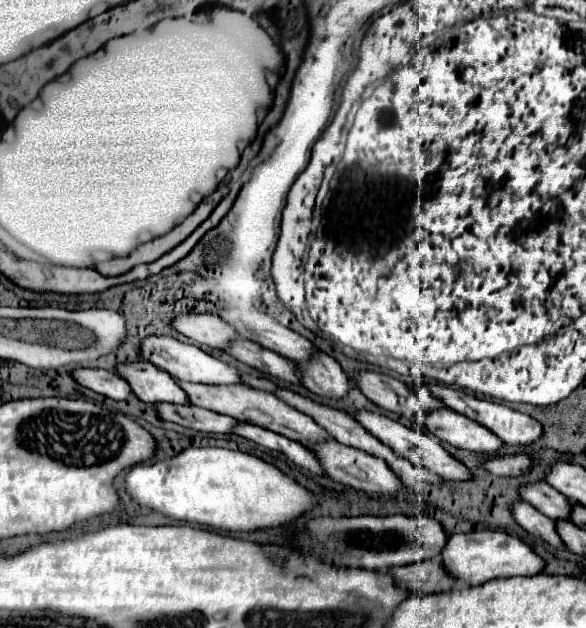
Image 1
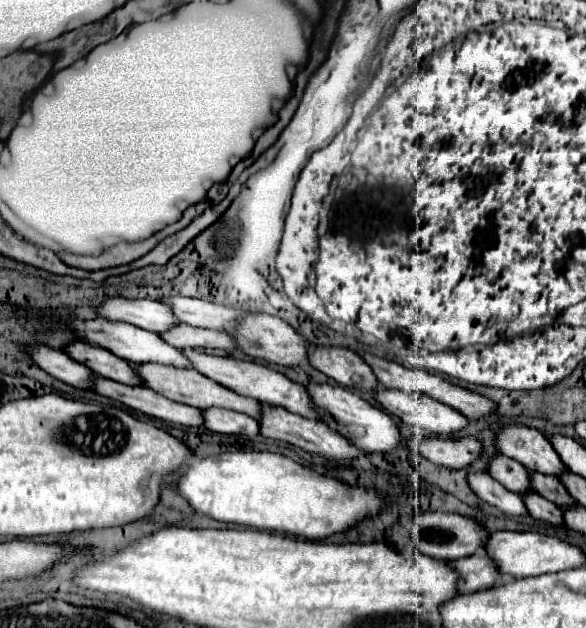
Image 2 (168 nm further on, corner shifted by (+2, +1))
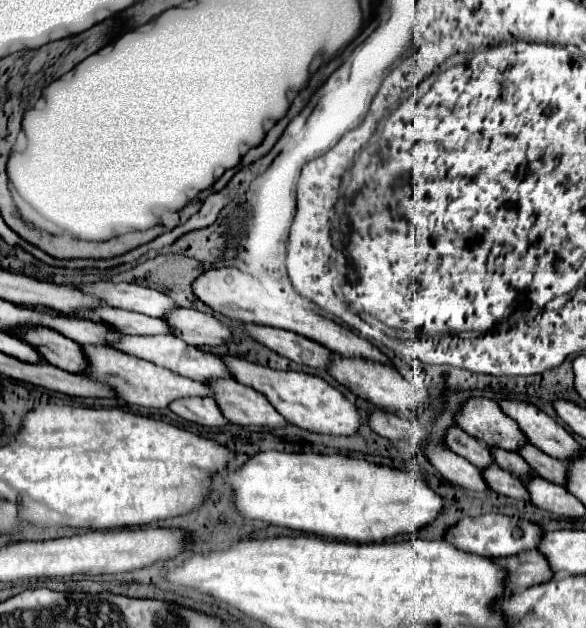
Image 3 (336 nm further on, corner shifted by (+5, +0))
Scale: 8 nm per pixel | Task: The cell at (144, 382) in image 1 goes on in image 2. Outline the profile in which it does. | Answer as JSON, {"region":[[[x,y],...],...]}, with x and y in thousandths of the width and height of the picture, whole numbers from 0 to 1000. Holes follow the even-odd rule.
{"region":[[[121,545],[121,548],[108,551],[108,561],[176,602],[186,602],[186,605],[196,605],[206,611],[220,611],[220,615],[244,611],[241,602],[220,583],[220,576],[210,570],[200,570],[186,557],[155,551],[148,545]]]}

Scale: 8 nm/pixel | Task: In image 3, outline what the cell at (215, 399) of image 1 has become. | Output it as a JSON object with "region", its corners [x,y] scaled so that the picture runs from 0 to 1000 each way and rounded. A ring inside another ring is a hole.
{"region":[[[143,553],[150,559],[150,572],[157,572],[157,591],[147,591],[150,597],[171,604],[171,610],[184,610],[188,616],[198,616],[205,629],[212,629],[215,642],[242,645],[253,651],[283,651],[294,639],[311,632],[365,632],[365,623],[341,607],[321,604],[314,597],[304,597],[283,584],[270,584],[256,575],[235,572],[229,565],[212,565],[212,559],[201,559],[195,553]]]}

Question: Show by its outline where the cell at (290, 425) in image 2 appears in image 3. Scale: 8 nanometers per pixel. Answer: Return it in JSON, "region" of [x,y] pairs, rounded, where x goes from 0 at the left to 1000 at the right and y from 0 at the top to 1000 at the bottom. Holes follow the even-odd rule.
{"region":[[[386,604],[382,610],[362,610],[362,623],[369,623],[369,642],[382,654],[382,664],[403,677],[437,677],[437,680],[464,680],[481,683],[491,670],[464,648],[454,629],[444,629],[430,616],[420,616],[399,604]]]}

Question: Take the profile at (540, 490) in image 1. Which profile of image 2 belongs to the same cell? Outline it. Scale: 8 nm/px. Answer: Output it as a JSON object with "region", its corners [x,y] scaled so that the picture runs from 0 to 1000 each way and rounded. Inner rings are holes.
{"region":[[[858,723],[845,726],[845,729],[834,736],[831,752],[834,752],[848,768],[855,768],[865,780],[872,780],[872,783],[879,783],[879,787],[886,787],[886,780],[889,780],[889,783],[906,780],[906,774],[903,774],[903,764],[906,764],[906,761],[903,761],[903,752],[899,752],[886,736],[872,732],[872,729],[858,726]]]}

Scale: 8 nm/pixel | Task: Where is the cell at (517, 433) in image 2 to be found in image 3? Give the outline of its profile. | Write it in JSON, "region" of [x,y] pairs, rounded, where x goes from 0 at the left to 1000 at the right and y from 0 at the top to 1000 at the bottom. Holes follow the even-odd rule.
{"region":[[[802,635],[792,642],[782,677],[833,712],[850,712],[860,718],[887,718],[901,705],[898,693],[884,674],[867,664],[857,648],[840,635]]]}

